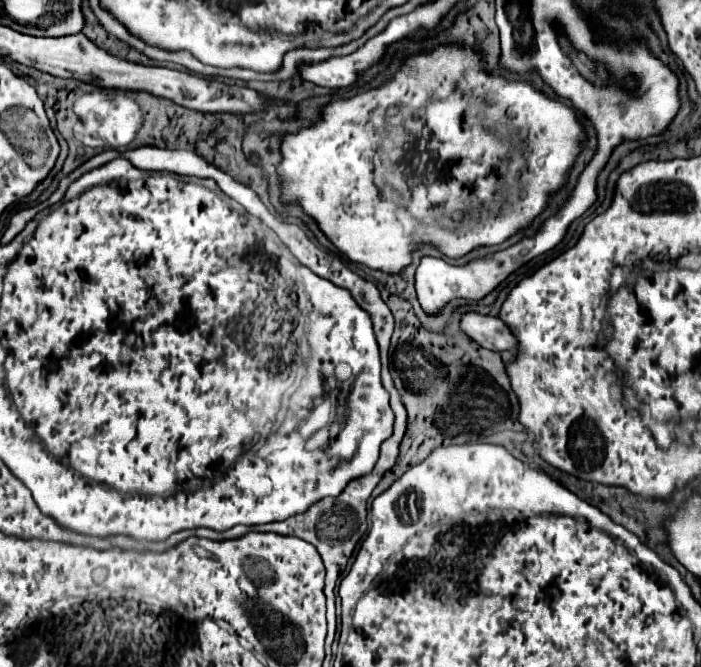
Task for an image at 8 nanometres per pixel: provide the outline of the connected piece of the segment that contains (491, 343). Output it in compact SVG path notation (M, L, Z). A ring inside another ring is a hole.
M466 312L466 314L462 314L460 328L482 348L498 350L498 352L516 348L516 340L514 340L510 328L500 318L484 316L478 312Z

